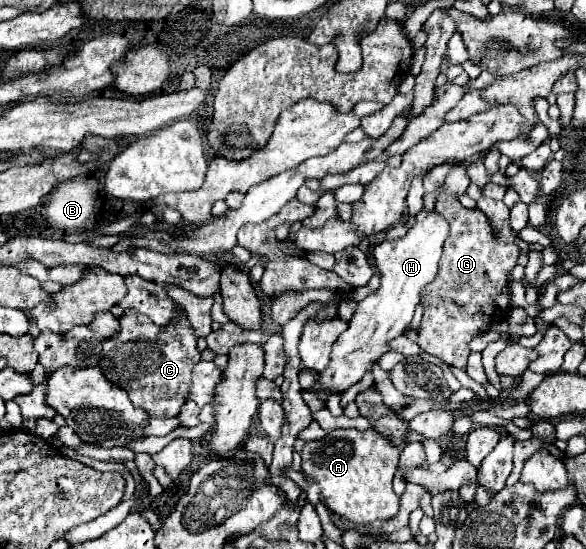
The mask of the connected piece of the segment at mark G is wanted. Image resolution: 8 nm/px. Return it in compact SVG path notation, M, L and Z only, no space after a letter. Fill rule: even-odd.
M443 195L435 209L449 221L451 233L445 241L439 273L421 293L425 313L416 342L425 353L465 369L473 335L509 315L509 271L517 263L519 247L499 243L483 211L465 209L453 195Z

